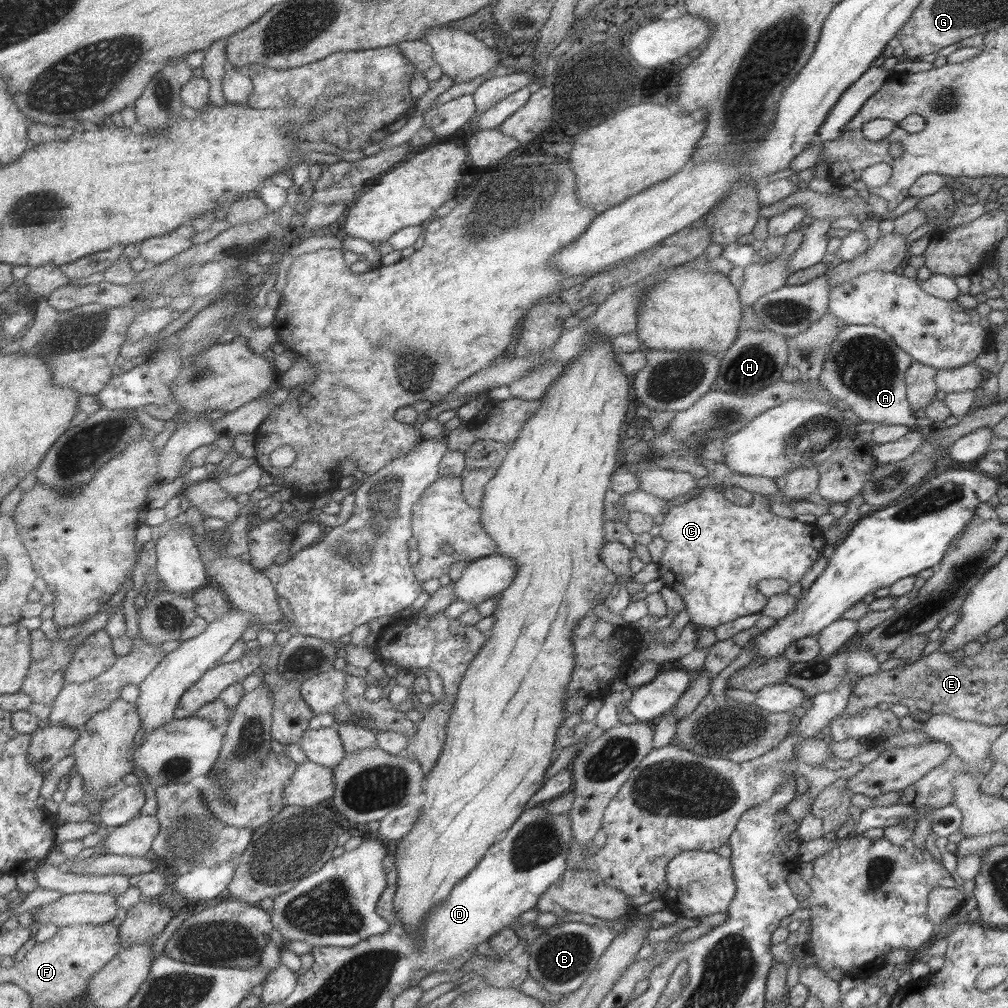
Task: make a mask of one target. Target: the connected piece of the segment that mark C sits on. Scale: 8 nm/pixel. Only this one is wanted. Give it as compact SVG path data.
M710 484L703 488L701 494L683 502L680 506L670 506L657 520L659 524L659 536L667 542L665 545L665 551L661 555L658 564L659 576L658 578L665 584L665 586L674 590L677 595L681 597L685 604L685 610L689 614L689 620L693 624L704 626L705 628L715 628L719 624L729 622L737 619L739 616L747 616L747 614L754 614L760 612L767 602L767 598L763 597L755 588L755 582L761 580L761 578L783 578L789 585L798 582L809 569L811 564L822 556L823 546L826 544L826 540L823 537L822 530L818 528L810 519L797 517L793 520L787 518L779 518L779 516L773 515L770 512L769 501L765 496L759 494L753 494L754 498L749 506L735 506L725 500L721 492L715 492L714 488L710 488Z

